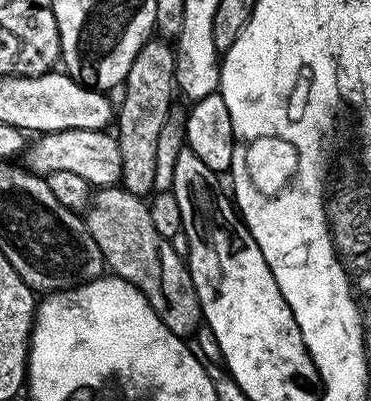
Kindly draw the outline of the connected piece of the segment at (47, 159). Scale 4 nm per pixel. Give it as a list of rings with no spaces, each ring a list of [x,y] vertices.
[[[63,129],[46,131],[28,144],[24,152],[23,167],[34,175],[47,177],[51,173],[76,173],[83,177],[90,188],[100,189],[120,184],[123,157],[119,157],[119,145],[108,130],[92,131],[91,129]]]

